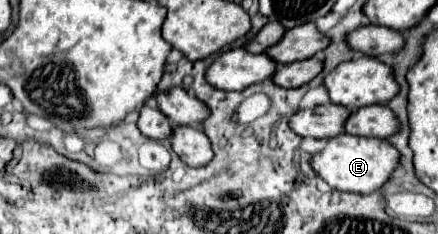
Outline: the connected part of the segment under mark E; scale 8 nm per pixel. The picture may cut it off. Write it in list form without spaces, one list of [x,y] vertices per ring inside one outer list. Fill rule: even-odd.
[[[339,134],[327,138],[327,144],[321,152],[311,156],[311,166],[319,178],[323,178],[333,190],[371,194],[381,188],[393,174],[399,164],[399,152],[387,140],[377,138],[361,138],[353,134]]]

